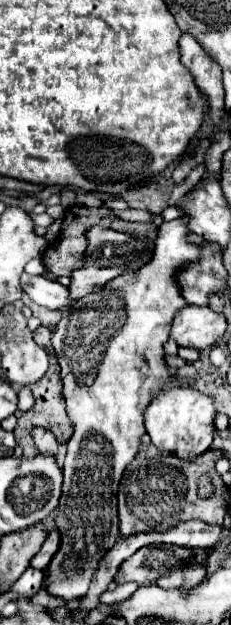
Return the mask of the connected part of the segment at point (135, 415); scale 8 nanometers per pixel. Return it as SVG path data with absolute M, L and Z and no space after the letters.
M187 218L163 222L159 226L155 254L147 266L137 272L121 274L113 278L101 292L87 294L85 298L75 300L73 306L61 312L61 322L57 324L57 332L51 342L57 352L57 360L61 366L61 382L63 396L67 402L67 414L75 424L75 432L67 442L67 456L63 466L63 494L57 508L55 526L61 532L61 548L47 566L51 572L43 584L43 588L59 596L67 602L73 598L81 598L89 590L91 576L105 556L105 552L119 538L119 520L117 520L117 486L121 474L127 464L135 458L141 446L141 436L145 434L143 426L143 410L147 402L151 402L153 392L165 388L169 380L169 372L165 368L165 352L163 342L169 338L169 328L173 316L179 308L185 306L177 284L175 274L185 262L199 260L199 246L187 244Z

